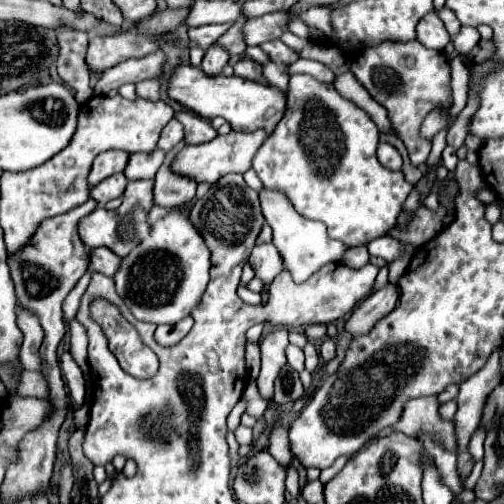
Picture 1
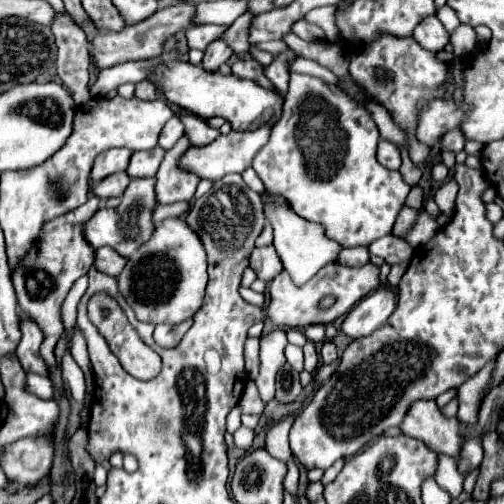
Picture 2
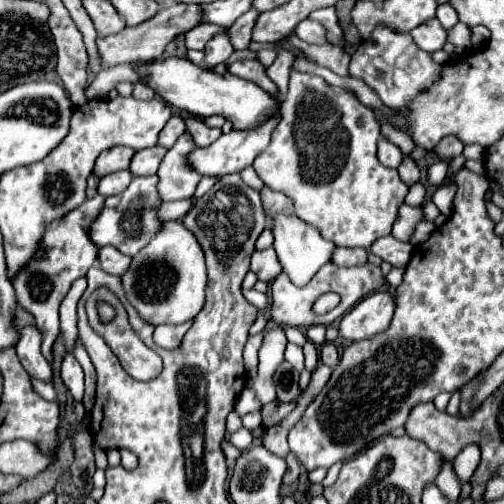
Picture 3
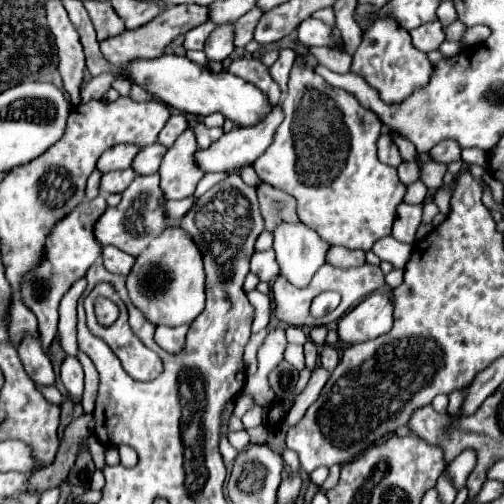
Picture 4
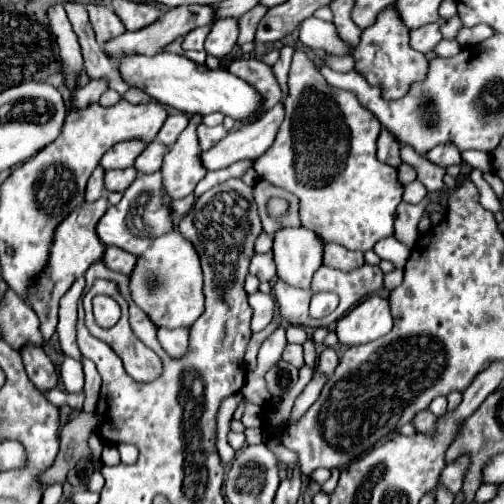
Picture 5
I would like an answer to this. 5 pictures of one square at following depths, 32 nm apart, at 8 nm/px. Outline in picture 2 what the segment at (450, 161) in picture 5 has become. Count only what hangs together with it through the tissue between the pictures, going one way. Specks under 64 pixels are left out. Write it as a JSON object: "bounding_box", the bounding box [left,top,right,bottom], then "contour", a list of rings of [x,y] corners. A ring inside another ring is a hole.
{"bounding_box":[442,132,464,152],"contour":[[[448,132],[448,136],[442,138],[442,152],[462,152],[464,150],[464,138],[460,132]]]}

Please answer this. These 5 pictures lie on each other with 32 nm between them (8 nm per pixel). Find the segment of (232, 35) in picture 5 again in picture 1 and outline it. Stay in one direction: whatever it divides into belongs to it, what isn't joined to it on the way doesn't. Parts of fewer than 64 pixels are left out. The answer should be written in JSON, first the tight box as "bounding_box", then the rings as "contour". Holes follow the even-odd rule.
{"bounding_box":[202,44,230,76],"contour":[[[212,44],[206,54],[204,54],[204,60],[202,60],[202,70],[210,76],[214,74],[220,74],[224,64],[230,60],[230,54],[226,48],[222,48],[220,44]]]}

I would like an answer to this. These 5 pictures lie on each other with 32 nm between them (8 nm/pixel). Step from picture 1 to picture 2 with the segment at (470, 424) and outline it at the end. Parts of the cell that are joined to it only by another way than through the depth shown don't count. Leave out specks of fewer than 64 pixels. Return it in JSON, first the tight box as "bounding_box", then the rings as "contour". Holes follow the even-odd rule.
{"bounding_box":[458,364,492,424],"contour":[[[492,364],[484,366],[476,376],[472,376],[472,380],[464,382],[458,388],[458,400],[460,400],[458,418],[460,418],[460,422],[470,424],[476,420],[476,412],[480,406],[480,388],[484,388],[484,384],[488,384],[488,372],[492,372]]]}

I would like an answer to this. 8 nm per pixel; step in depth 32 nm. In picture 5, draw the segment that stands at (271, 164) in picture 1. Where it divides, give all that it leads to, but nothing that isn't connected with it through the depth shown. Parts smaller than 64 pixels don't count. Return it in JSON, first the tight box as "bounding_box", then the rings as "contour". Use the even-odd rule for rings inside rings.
{"bounding_box":[254,50,402,252],"contour":[[[294,50],[288,88],[290,92],[284,100],[286,118],[272,148],[256,160],[254,170],[260,178],[296,194],[300,198],[302,224],[324,240],[360,252],[374,248],[380,238],[394,234],[396,206],[402,202],[402,184],[398,182],[396,168],[376,158],[376,138],[382,124],[358,102],[354,92],[332,88],[320,74],[320,66],[302,50]]]}

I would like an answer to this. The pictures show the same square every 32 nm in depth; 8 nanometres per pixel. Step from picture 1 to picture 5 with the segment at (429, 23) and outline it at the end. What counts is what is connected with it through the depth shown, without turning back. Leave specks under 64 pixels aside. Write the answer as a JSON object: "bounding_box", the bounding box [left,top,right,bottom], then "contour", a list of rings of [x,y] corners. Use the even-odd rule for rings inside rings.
{"bounding_box":[410,22,442,54],"contour":[[[438,22],[434,24],[426,24],[422,28],[410,30],[410,46],[422,54],[428,54],[434,50],[434,46],[442,40],[440,32],[438,32]]]}

